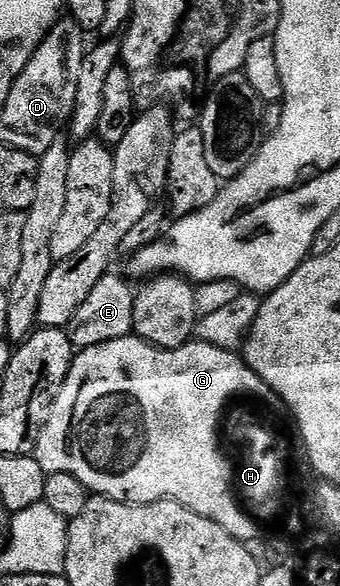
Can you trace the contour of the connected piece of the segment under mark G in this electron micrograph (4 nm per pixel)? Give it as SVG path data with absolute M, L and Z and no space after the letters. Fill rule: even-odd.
M133 334L126 338L118 338L114 342L102 342L102 346L90 346L77 351L72 358L72 365L68 371L66 382L54 402L54 410L50 410L50 422L46 422L46 430L42 430L42 438L38 438L38 446L34 453L36 461L42 466L44 473L57 472L58 474L74 474L82 486L88 488L89 493L97 496L108 496L123 504L153 504L159 500L176 500L184 504L194 514L212 520L222 530L230 533L235 540L252 542L253 529L251 524L236 511L228 494L228 460L236 460L236 456L244 456L244 440L256 432L252 424L276 424L276 399L280 395L249 366L243 355L227 348L210 346L199 342L189 342L180 348L155 348ZM226 404L232 404L228 412L232 417L224 416Z

